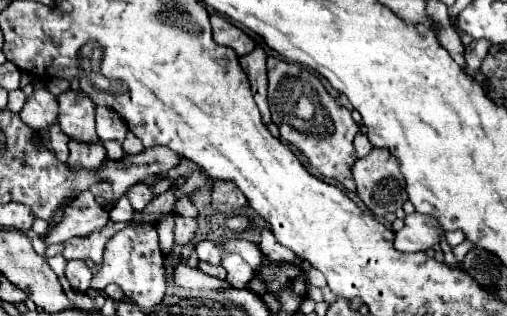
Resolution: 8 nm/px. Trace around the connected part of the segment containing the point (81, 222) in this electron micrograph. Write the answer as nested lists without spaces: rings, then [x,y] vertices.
[[[90,190],[80,192],[80,196],[66,208],[64,220],[50,232],[46,244],[64,242],[74,236],[88,236],[102,230],[108,224],[108,212],[100,208]]]

